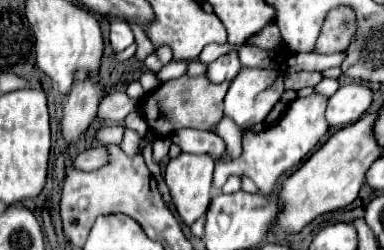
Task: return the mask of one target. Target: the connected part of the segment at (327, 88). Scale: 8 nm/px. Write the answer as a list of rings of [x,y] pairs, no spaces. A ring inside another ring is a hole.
[[[323,78],[323,80],[315,86],[315,90],[317,90],[319,94],[325,94],[325,96],[333,96],[333,94],[337,92],[337,88],[339,88],[339,80],[333,80],[333,78]]]

